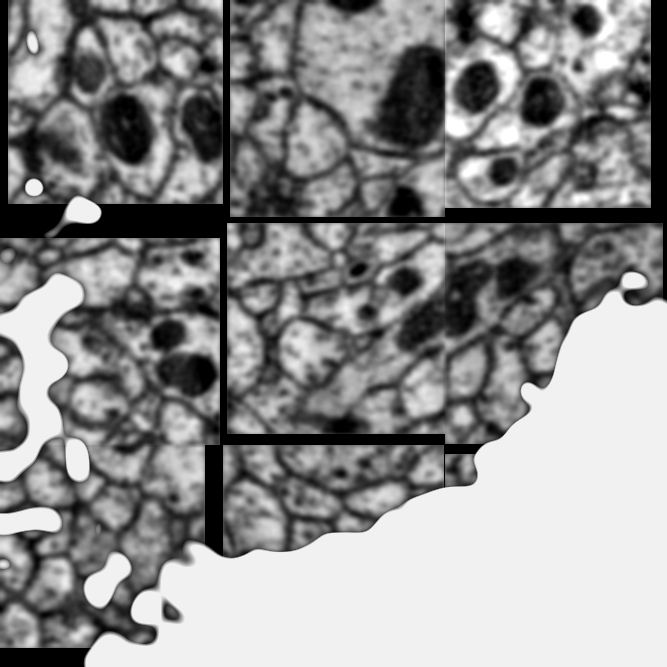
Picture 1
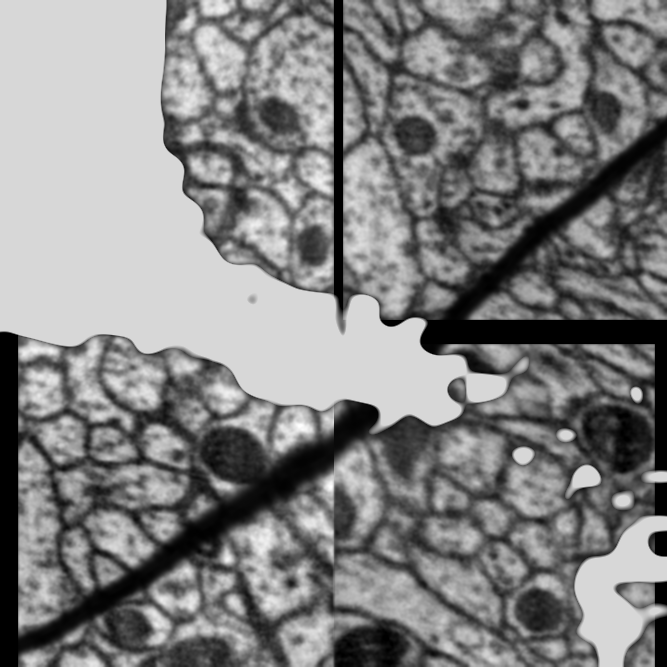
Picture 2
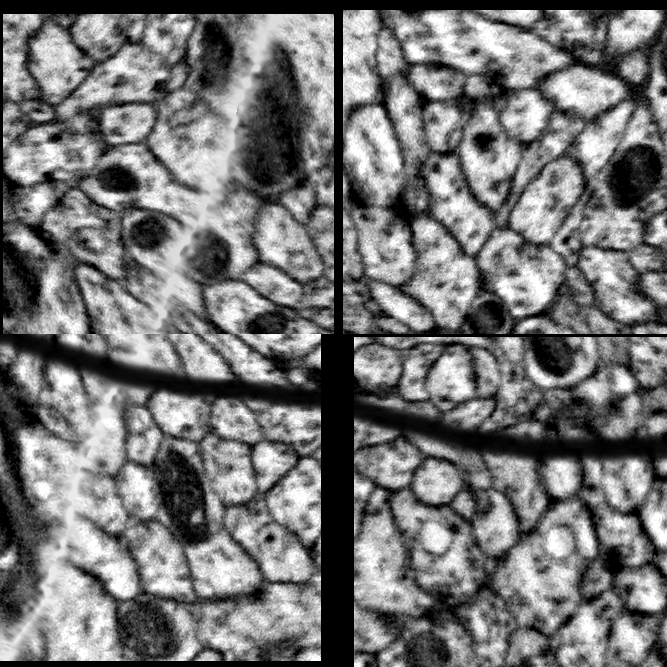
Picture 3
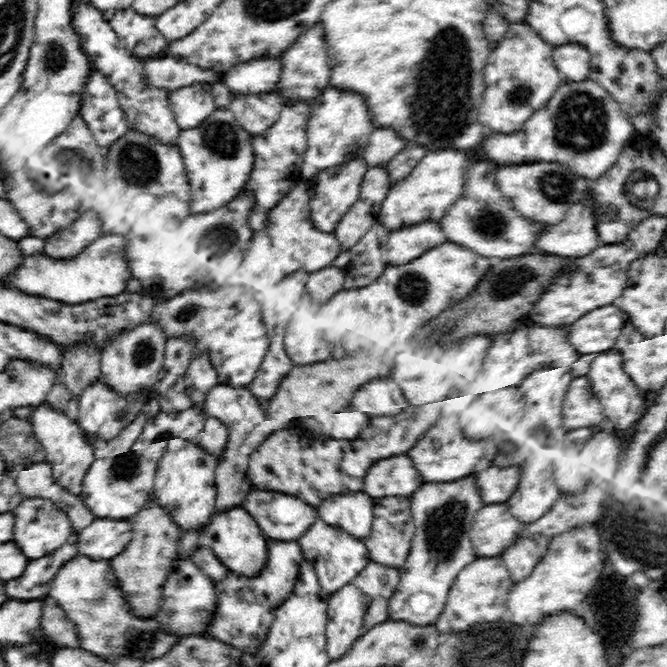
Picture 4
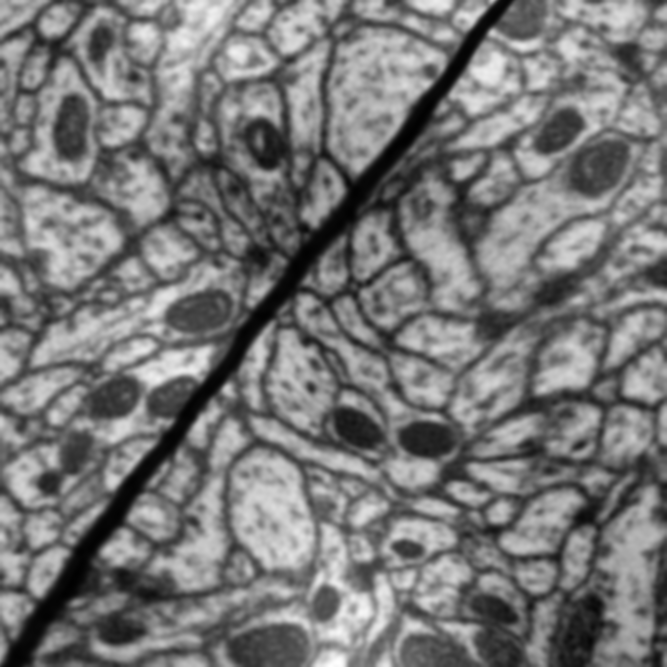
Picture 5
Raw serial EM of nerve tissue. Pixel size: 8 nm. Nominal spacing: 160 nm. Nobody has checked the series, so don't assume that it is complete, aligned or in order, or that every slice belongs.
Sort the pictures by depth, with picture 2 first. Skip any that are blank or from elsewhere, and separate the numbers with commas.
2, 5, 1, 4, 3

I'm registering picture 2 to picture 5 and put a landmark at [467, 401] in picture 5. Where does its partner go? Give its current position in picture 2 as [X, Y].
[199, 406]

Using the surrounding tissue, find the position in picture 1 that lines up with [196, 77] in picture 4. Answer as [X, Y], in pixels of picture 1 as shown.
[178, 40]

